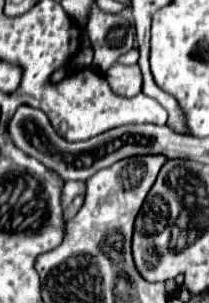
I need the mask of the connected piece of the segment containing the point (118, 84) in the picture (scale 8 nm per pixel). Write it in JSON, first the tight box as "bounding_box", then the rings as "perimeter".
{"bounding_box":[105,63,141,97],"perimeter":[[[115,63],[107,73],[105,79],[109,81],[109,73],[111,73],[111,89],[121,95],[121,97],[133,97],[137,93],[141,93],[141,71],[139,65],[121,65]]]}

